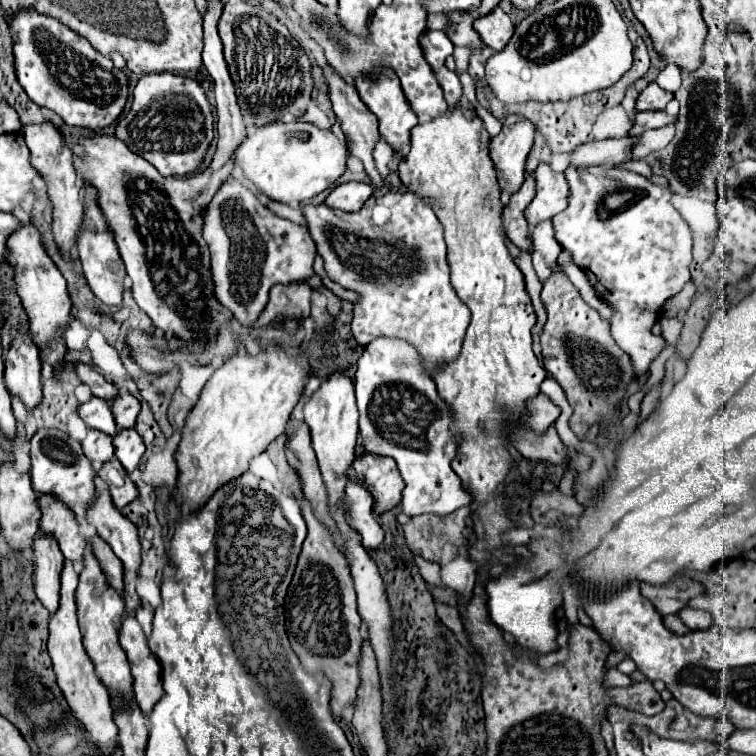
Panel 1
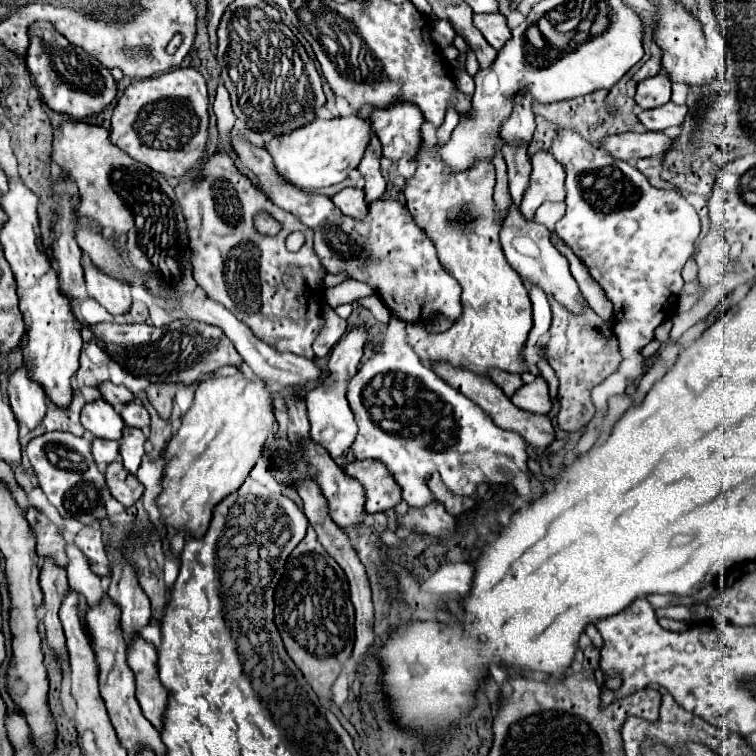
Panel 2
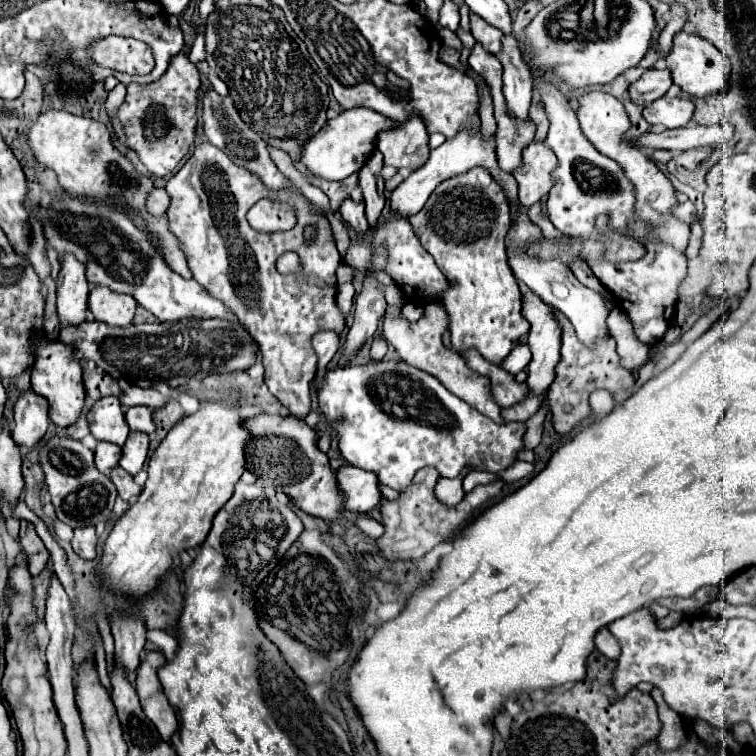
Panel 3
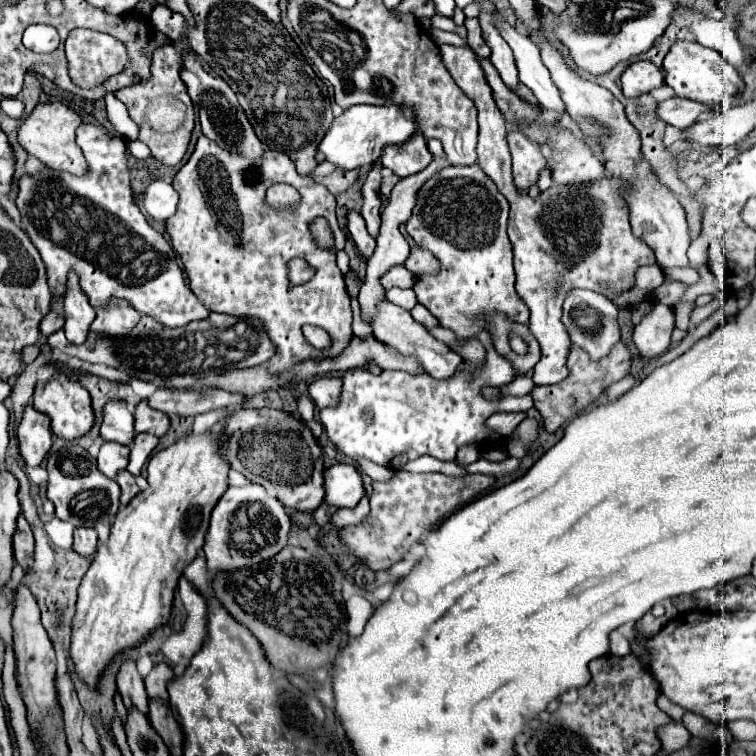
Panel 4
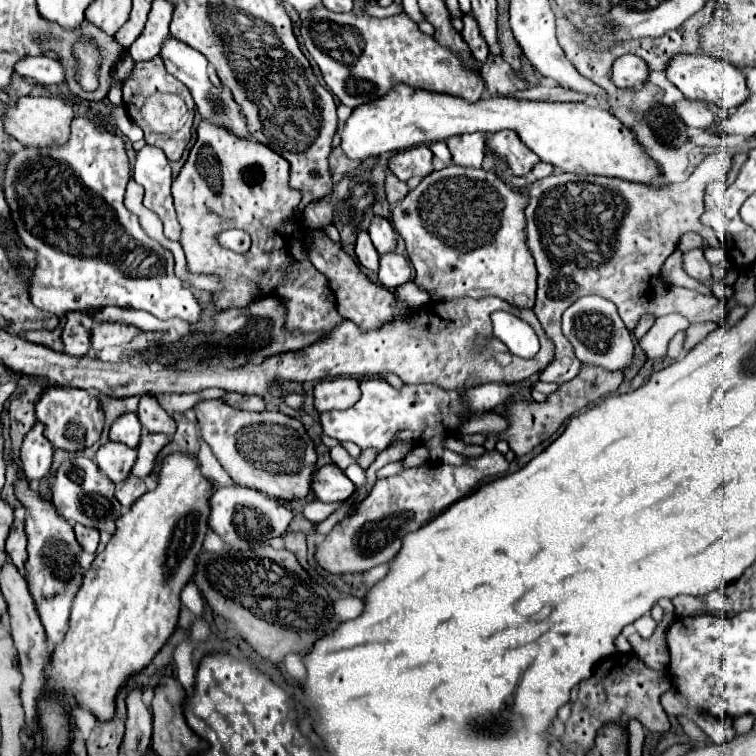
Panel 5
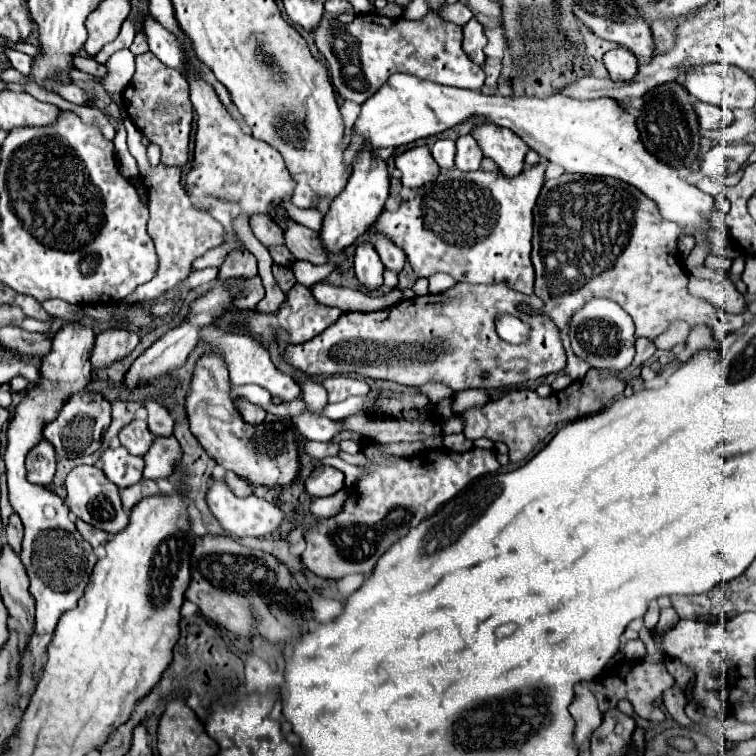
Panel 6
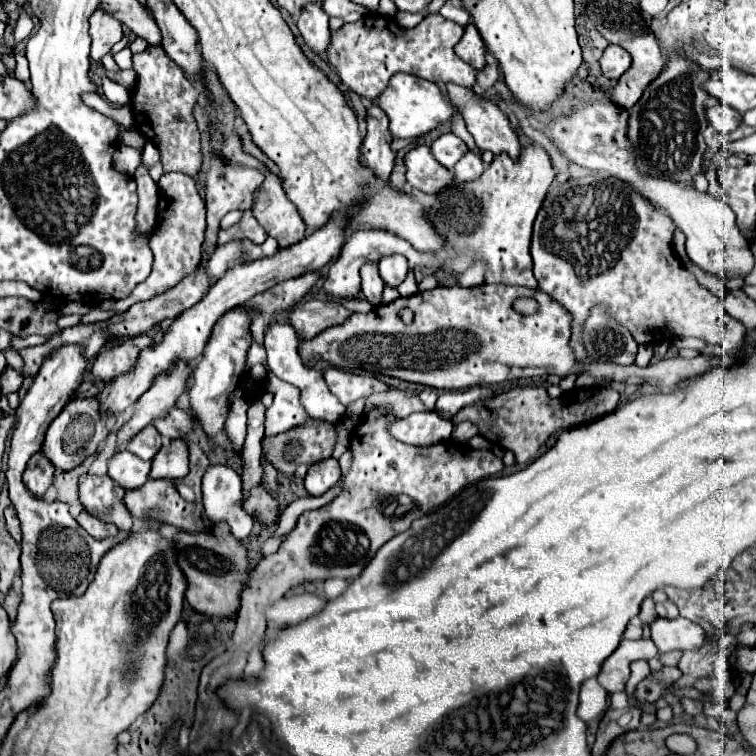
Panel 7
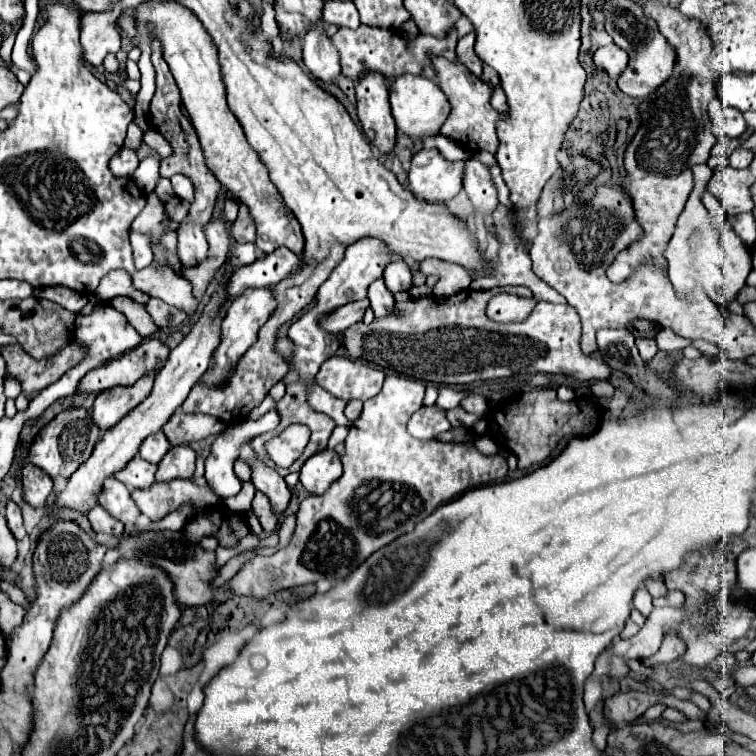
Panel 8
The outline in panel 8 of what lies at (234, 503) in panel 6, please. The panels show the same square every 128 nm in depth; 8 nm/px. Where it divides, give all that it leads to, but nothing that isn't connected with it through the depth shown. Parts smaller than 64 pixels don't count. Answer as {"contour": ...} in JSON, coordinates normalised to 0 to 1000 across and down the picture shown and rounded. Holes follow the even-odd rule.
{"contour":[[[357,542],[347,553],[333,558],[320,558],[299,566],[286,577],[278,590],[278,603],[272,606],[272,635],[291,659],[312,656],[320,638],[312,632],[307,616],[315,608],[317,590],[336,577],[357,571],[368,563],[368,545]]]}

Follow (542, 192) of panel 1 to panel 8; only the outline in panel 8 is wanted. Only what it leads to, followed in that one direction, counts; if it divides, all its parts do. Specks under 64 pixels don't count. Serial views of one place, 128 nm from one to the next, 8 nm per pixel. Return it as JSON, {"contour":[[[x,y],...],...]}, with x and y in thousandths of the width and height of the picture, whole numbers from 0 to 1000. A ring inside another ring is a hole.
{"contour":[[[574,74],[571,87],[574,87],[577,101],[579,101],[579,114],[587,119],[587,124],[593,127],[593,132],[598,138],[598,151],[587,161],[581,177],[603,185],[619,201],[646,198],[646,201],[656,204],[656,198],[659,198],[656,159],[661,156],[661,148],[656,148],[648,140],[651,116],[643,108],[638,108],[635,103],[630,103],[627,98],[616,95],[616,87],[611,87],[608,82],[595,82],[585,74]]]}

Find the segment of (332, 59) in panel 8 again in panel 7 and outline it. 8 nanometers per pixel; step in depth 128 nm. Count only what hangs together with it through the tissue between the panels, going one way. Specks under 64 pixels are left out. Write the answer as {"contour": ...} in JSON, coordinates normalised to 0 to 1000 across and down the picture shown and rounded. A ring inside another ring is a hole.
{"contour":[[[407,5],[399,21],[392,26],[392,32],[405,61],[423,77],[431,77],[431,66],[437,61],[437,37],[434,37],[434,21],[426,16],[426,8]]]}

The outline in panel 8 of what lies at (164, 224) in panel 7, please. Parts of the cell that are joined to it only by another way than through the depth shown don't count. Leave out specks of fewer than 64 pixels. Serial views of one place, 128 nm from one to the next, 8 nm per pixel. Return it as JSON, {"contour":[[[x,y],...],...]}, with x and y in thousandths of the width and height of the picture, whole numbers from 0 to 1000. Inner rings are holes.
{"contour":[[[233,230],[233,233],[228,233],[225,238],[228,238],[228,246],[230,246],[233,259],[238,259],[238,262],[243,262],[243,265],[249,265],[249,267],[257,265],[257,249],[254,249],[251,235],[246,235],[246,233],[241,233],[241,230]]]}

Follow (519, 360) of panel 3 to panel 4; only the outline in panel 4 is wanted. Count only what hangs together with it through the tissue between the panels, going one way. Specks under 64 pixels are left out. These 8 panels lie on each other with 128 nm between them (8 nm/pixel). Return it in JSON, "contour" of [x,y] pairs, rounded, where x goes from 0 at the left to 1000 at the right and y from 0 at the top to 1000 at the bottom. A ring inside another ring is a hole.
{"contour":[[[632,439],[627,447],[632,447],[638,452],[638,458],[643,460],[640,481],[635,487],[630,487],[622,479],[616,481],[616,476],[611,476],[611,481],[606,487],[606,495],[601,495],[593,503],[574,503],[569,495],[542,497],[540,492],[521,492],[521,489],[508,489],[503,497],[495,497],[487,489],[460,492],[452,500],[455,513],[452,513],[450,534],[444,540],[423,542],[423,556],[429,561],[429,569],[431,569],[434,579],[458,603],[463,603],[463,606],[481,603],[481,606],[487,606],[497,614],[505,614],[516,622],[526,622],[540,608],[548,608],[558,601],[569,601],[574,606],[598,611],[601,603],[603,603],[603,595],[614,587],[622,587],[622,585],[656,587],[659,577],[640,563],[643,553],[656,545],[698,544],[705,538],[705,529],[700,522],[700,525],[687,528],[687,530],[653,532],[653,529],[643,529],[638,524],[640,511],[661,511],[661,508],[677,505],[683,500],[683,492],[680,492],[680,487],[672,476],[667,476],[664,471],[659,471],[653,466],[653,458],[651,458],[651,450],[648,450],[646,439]]]}

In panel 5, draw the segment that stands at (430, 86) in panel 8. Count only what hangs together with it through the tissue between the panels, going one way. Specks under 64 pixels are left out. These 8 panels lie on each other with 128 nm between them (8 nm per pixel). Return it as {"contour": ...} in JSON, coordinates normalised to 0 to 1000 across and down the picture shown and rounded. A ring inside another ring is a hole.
{"contour":[[[524,111],[511,127],[468,143],[450,175],[450,183],[452,198],[460,209],[484,212],[487,206],[537,198],[561,188],[590,185],[601,177],[632,172],[680,172],[717,214],[738,220],[746,228],[762,228],[770,222],[775,230],[812,233],[857,246],[870,246],[876,235],[870,214],[857,204],[854,193],[844,188],[841,177],[831,167],[825,167],[802,143],[778,140],[772,135],[714,135],[683,130],[635,130],[632,135],[616,135],[606,127]]]}

